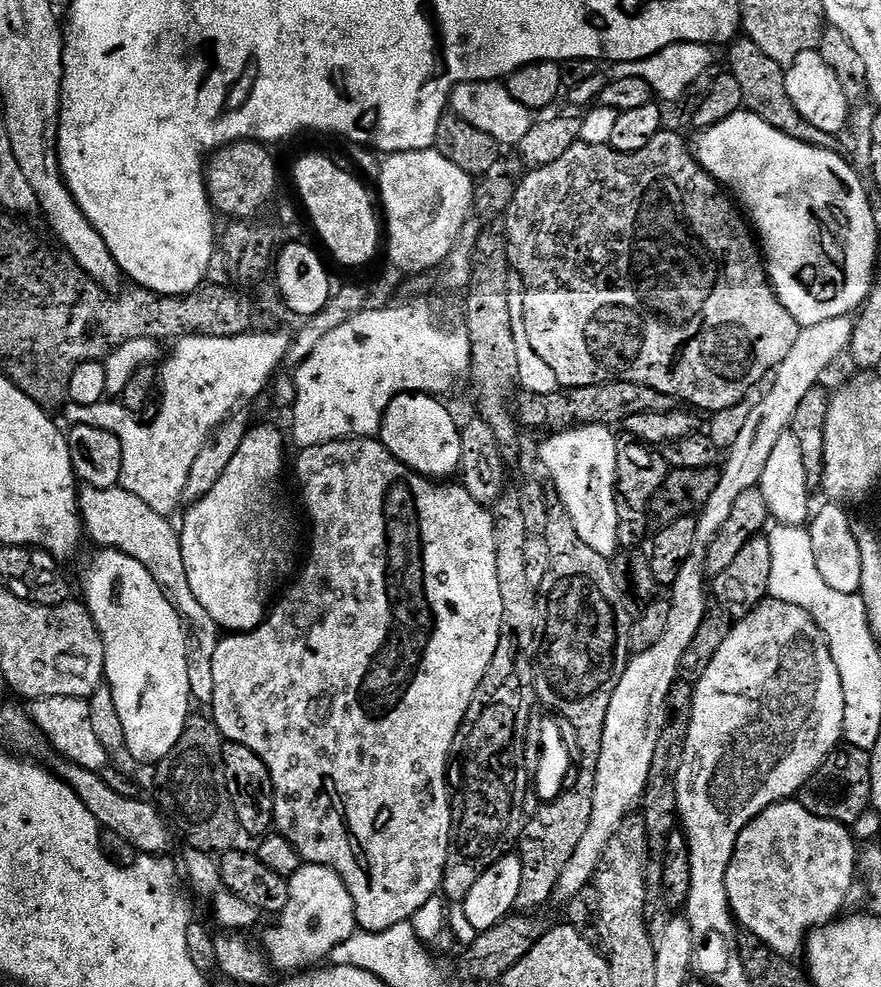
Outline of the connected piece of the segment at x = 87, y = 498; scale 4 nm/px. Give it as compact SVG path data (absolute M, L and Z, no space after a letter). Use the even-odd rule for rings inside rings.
M119 486L115 488L81 487L78 492L78 511L83 531L100 544L101 549L112 548L116 552L134 558L134 562L142 562L146 570L158 582L158 586L168 594L168 599L176 606L181 617L204 616L202 602L194 598L194 590L190 590L190 582L186 578L186 566L182 562L182 546L179 531L172 528L169 517L158 514L142 502L142 498L134 498L134 494Z

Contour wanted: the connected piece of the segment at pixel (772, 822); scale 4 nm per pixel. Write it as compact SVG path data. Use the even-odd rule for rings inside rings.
M795 799L781 800L762 810L742 830L726 870L726 894L733 917L778 955L795 957L795 952L797 955L805 947L809 932L832 923L845 911L852 879L858 876L858 847L848 832L849 825L816 817Z

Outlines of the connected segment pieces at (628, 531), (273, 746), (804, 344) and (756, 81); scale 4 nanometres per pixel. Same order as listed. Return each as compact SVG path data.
M620 434L616 438L616 505L618 506L618 542L620 548L636 548L649 535L648 503L662 486L670 469L663 451L649 446L632 435Z
M379 439L331 440L313 448L305 448L299 455L300 457L296 460L296 476L300 479L300 492L304 495L304 508L308 511L309 518L312 519L312 549L308 552L308 561L305 562L300 577L298 577L299 572L295 577L295 580L297 579L296 585L284 597L281 595L275 601L274 607L256 629L252 632L225 635L225 640L223 637L217 643L216 649L212 651L210 665L210 671L212 671L212 712L210 711L210 718L218 726L225 741L246 746L246 750L254 750L254 754L258 754L258 758L262 758L262 762L272 779L272 789L276 792L276 805L272 811L275 831L281 832L294 846L294 850L298 850L303 863L320 864L322 867L330 867L336 871L341 876L342 882L346 884L353 899L357 925L366 932L381 932L382 930L390 930L390 926L398 926L411 921L415 912L425 902L433 900L441 891L444 883L444 867L448 857L448 847L452 844L452 806L450 803L450 780L448 784L447 776L450 776L450 757L454 738L458 734L460 723L466 718L466 710L498 650L499 626L502 625L502 596L499 594L498 584L496 531L491 511L485 505L474 502L474 498L470 498L470 494L463 486L456 482L437 482L435 479L420 476L405 466L397 456L390 454L388 447L380 443Z
M843 316L842 318L830 318L830 322L818 322L809 328L801 328L798 342L794 342L790 354L786 354L784 361L774 369L774 375L771 377L772 385L769 386L768 393L760 401L755 401L752 404L752 412L749 414L746 426L739 431L737 440L727 449L726 459L723 461L724 468L719 469L718 486L714 486L714 494L710 494L710 498L698 513L696 540L692 544L692 552L686 558L682 570L678 570L678 578L670 586L672 600L670 599L668 604L666 626L662 630L658 642L654 642L654 646L650 646L650 650L635 653L631 657L633 660L625 668L623 665L622 671L619 673L616 689L610 698L610 710L606 710L606 726L602 730L600 753L594 761L596 772L594 771L592 776L590 826L586 826L586 834L582 834L582 842L578 842L578 850L574 850L574 858L570 858L570 862L566 862L566 870L562 870L562 874L558 878L555 895L557 901L570 901L574 898L574 894L578 894L578 890L587 888L593 883L596 868L600 865L600 858L610 842L610 838L620 828L620 825L637 811L636 808L643 801L650 766L654 762L654 746L658 746L658 738L664 732L664 719L668 713L668 695L681 671L680 659L682 654L686 654L686 646L690 646L690 642L694 642L694 634L698 634L698 626L702 626L704 617L710 612L710 608L708 608L710 596L706 591L706 580L704 584L708 566L708 544L714 542L722 530L722 526L726 526L726 518L730 518L730 510L734 510L734 502L738 502L740 495L746 494L746 490L759 485L762 474L766 470L766 461L770 458L770 450L774 450L774 446L778 446L778 438L782 438L782 434L789 431L794 418L794 410L798 410L802 398L806 398L806 393L823 381L820 379L823 378L824 371L840 355L845 355L848 352L852 341L853 323L852 316Z
M737 38L727 45L728 68L727 71L742 86L742 94L747 111L763 118L767 124L774 126L774 130L782 130L795 140L801 140L804 144L812 144L816 148L835 149L838 142L836 136L826 134L818 130L818 126L808 122L799 113L788 93L788 78L785 65L774 62L760 47L750 39Z

